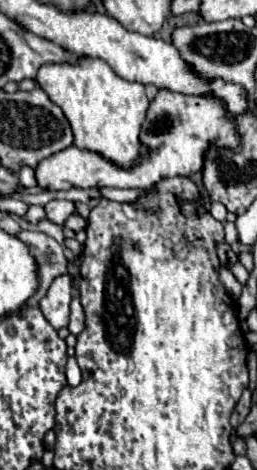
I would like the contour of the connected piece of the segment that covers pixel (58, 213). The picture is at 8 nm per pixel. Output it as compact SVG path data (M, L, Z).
M50 200L50 202L44 206L44 210L46 210L46 218L48 218L50 222L62 226L62 224L66 222L66 218L74 212L74 204L68 202L68 200Z

